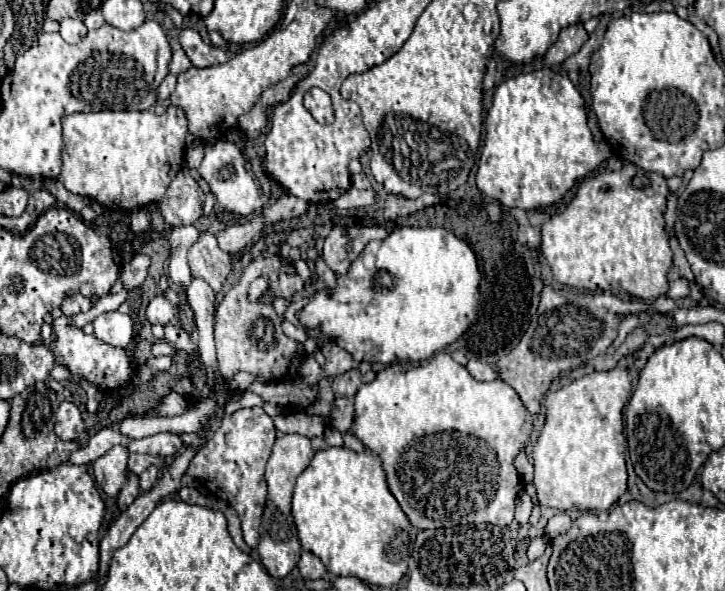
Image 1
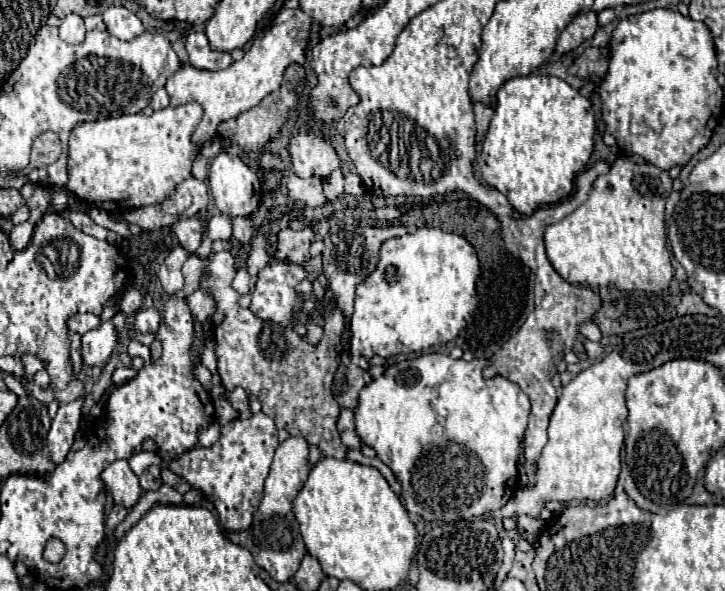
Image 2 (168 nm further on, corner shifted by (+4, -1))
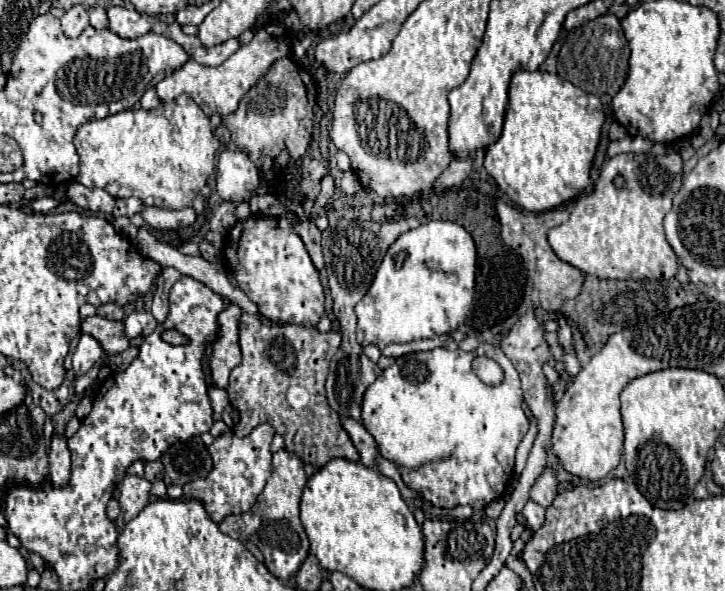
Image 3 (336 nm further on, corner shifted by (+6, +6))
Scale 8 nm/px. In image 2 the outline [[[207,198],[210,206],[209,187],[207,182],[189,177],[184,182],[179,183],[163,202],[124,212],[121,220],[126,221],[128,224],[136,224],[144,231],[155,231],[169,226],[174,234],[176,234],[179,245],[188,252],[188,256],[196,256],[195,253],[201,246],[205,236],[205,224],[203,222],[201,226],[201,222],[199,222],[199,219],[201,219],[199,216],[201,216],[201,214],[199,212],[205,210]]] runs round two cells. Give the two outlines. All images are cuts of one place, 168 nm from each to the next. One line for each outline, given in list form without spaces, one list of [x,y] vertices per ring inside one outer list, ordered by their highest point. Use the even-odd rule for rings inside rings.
[[[189,177],[179,183],[163,202],[124,212],[121,220],[136,224],[144,231],[171,227],[174,222],[201,216],[199,212],[205,210],[207,198],[210,206],[207,182]]]
[[[199,216],[174,222],[170,227],[176,234],[179,245],[188,252],[188,256],[196,256],[205,236],[205,224],[199,222]]]

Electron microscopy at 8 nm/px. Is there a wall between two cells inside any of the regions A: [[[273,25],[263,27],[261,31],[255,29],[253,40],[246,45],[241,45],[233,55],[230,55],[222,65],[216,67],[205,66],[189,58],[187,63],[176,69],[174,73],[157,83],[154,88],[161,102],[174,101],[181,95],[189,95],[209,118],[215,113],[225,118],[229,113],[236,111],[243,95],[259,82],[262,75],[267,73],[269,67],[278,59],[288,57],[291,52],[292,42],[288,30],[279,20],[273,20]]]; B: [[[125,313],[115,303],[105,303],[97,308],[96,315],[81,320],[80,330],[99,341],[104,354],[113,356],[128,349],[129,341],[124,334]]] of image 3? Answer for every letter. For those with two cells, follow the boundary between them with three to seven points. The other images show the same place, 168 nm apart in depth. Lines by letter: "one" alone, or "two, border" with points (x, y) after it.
A: one
B: two, border (96, 314), (111, 320), (122, 321)

